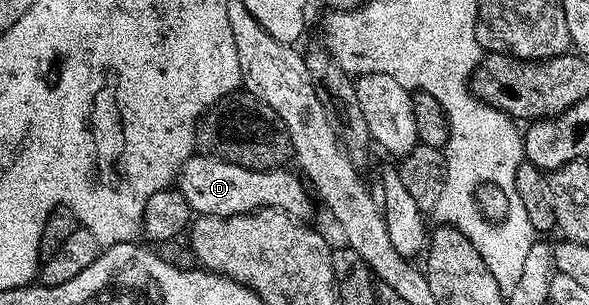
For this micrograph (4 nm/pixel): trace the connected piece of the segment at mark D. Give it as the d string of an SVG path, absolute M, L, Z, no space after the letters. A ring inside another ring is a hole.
M194 155L180 169L178 188L193 214L201 217L232 217L236 213L253 213L255 209L281 209L297 219L308 219L312 213L313 194L295 172L288 171L284 167L254 171L217 157Z

